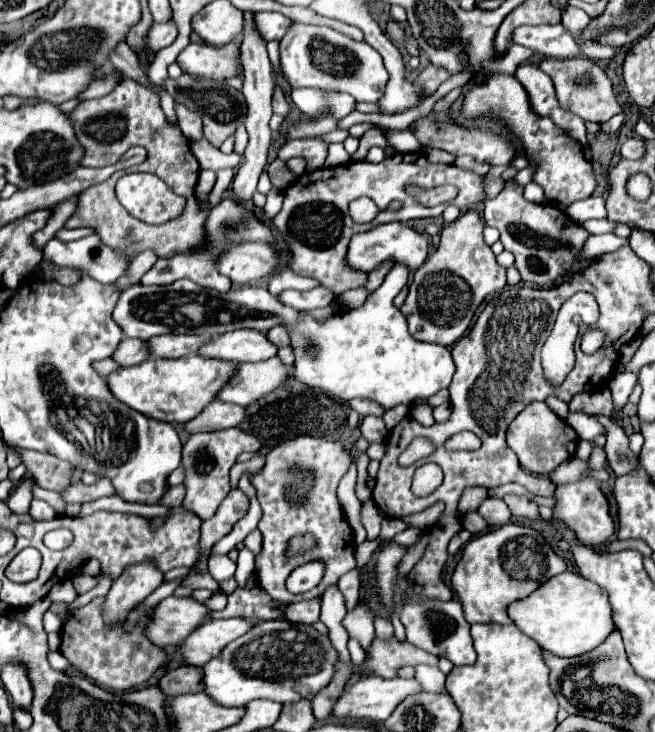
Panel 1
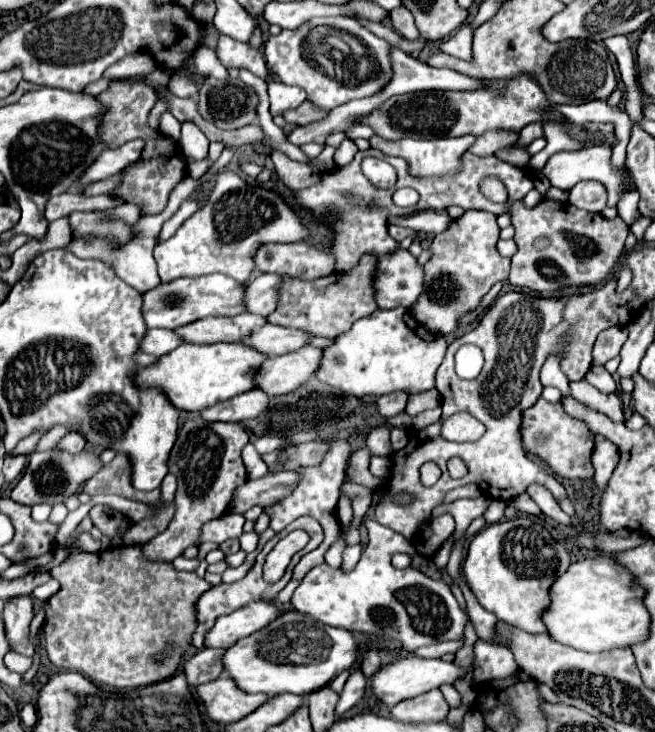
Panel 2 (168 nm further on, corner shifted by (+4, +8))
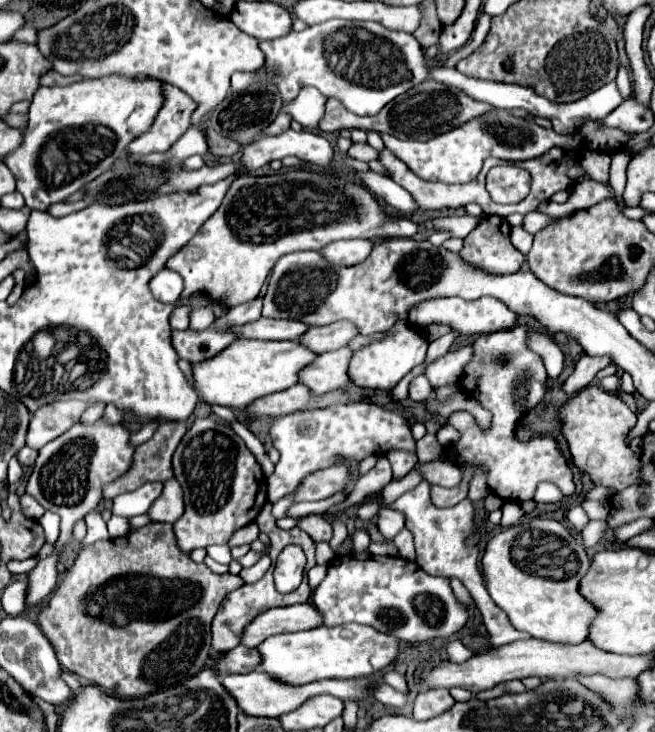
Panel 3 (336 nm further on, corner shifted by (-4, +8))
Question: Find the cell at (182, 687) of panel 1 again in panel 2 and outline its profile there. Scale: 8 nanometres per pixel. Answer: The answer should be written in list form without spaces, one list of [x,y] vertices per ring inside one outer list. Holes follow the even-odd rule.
[[[204,648],[182,664],[190,686],[200,686],[216,680],[224,672],[224,650],[222,648]]]

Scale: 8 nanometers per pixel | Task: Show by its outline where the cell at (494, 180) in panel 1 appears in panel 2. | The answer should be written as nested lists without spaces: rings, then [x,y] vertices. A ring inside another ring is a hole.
[[[540,122],[526,125],[520,132],[519,138],[514,146],[519,148],[529,146],[535,139],[543,137],[543,127]]]

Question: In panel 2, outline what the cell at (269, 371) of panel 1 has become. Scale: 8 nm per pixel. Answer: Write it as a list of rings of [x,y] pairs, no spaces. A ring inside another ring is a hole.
[[[316,346],[300,348],[286,356],[268,358],[258,370],[258,388],[278,396],[288,394],[306,384],[318,370],[322,362],[322,350]]]

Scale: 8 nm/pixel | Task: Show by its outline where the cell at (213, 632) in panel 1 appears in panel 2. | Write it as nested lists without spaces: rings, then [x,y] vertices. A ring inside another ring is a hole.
[[[254,602],[248,604],[228,616],[220,616],[214,628],[206,634],[206,646],[210,648],[232,648],[240,638],[250,636],[266,628],[282,614],[282,608],[270,602]]]

